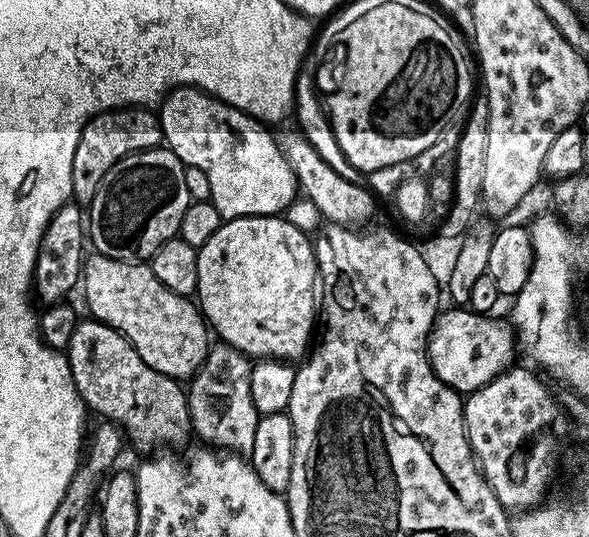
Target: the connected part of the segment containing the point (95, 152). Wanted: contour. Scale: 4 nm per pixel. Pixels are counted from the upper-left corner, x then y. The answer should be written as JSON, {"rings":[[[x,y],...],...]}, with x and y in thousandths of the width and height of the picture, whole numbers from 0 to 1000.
{"rings":[[[212,199],[183,203],[146,229],[132,259],[132,281],[126,281],[126,318],[122,320],[122,367],[131,376],[154,376],[166,356],[166,341],[214,289],[233,285],[236,277],[267,276],[278,261],[270,216],[251,199]]]}

